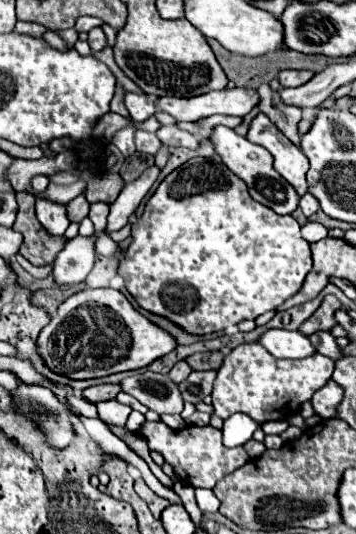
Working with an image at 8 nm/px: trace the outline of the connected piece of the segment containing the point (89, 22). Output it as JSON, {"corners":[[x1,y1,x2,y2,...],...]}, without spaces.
{"corners":[[81,16,79,20,75,20,75,30,77,30,77,32,89,32,91,28,101,26,101,24,103,24,103,20,99,20,99,18,93,18,93,16]]}

